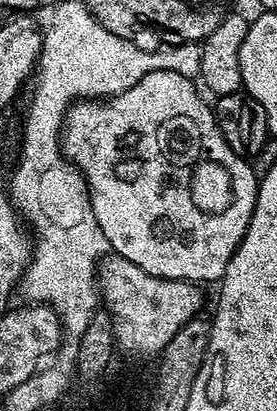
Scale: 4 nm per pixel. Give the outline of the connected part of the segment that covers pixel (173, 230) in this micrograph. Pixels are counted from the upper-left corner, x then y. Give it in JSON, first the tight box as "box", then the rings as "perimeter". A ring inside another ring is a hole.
{"box":[60,71,258,285],"perimeter":[[[155,71],[142,77],[142,81],[138,81],[130,89],[123,91],[121,95],[81,99],[68,108],[68,115],[64,119],[64,130],[60,133],[60,146],[64,156],[84,174],[90,201],[94,205],[94,217],[98,217],[98,225],[102,225],[102,233],[106,233],[106,241],[113,252],[126,257],[126,261],[134,261],[134,265],[138,265],[138,269],[146,269],[146,273],[150,273],[154,277],[181,279],[191,283],[209,285],[208,283],[215,284],[224,278],[226,265],[230,265],[230,257],[234,257],[234,253],[250,225],[250,217],[254,213],[256,204],[258,176],[253,164],[245,156],[234,153],[234,149],[230,149],[226,137],[222,137],[220,127],[216,124],[215,110],[196,92],[195,86],[197,87],[197,84],[193,80],[187,79],[177,71]],[[147,191],[149,191],[149,203],[148,208],[143,211],[143,195]]]}

